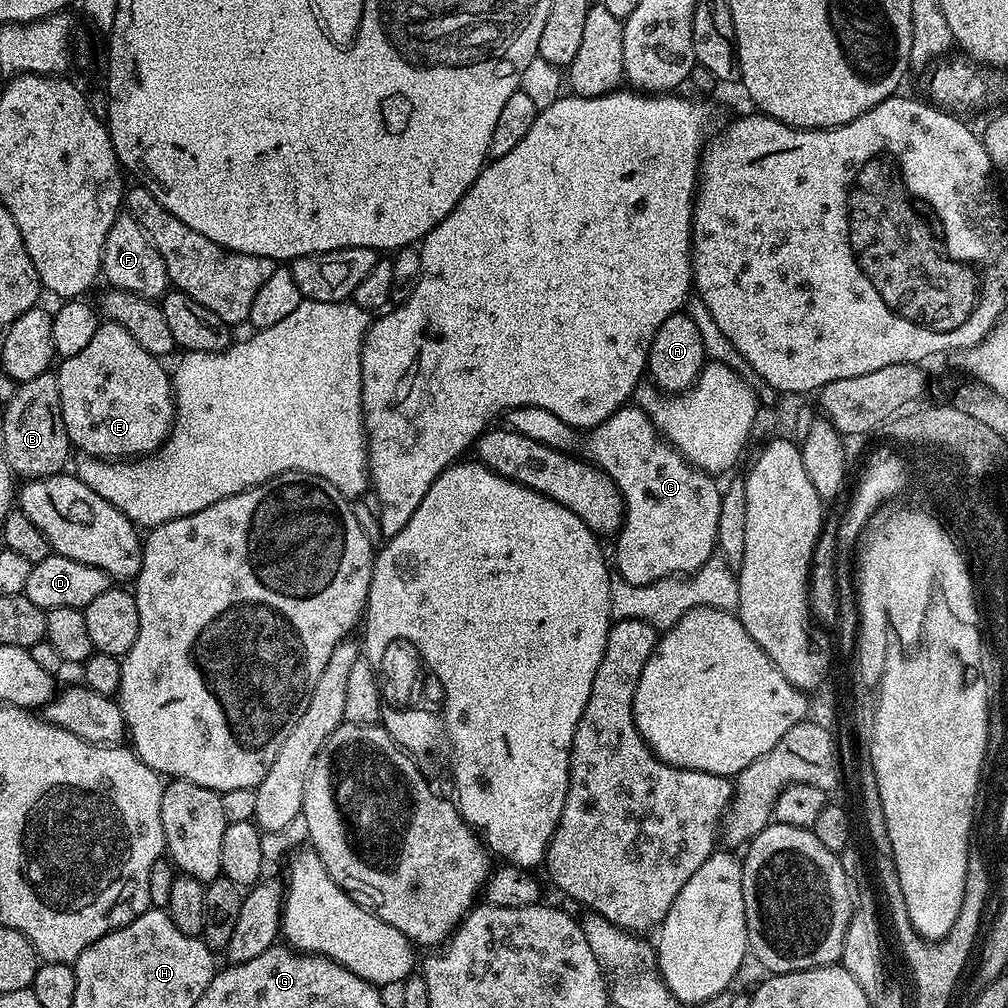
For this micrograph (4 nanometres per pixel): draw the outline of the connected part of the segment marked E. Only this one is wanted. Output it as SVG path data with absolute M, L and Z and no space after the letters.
M111 322L101 323L99 330L90 338L90 342L79 354L63 357L59 361L54 375L58 382L58 394L60 395L60 405L62 406L62 422L66 426L66 434L73 449L81 448L84 456L98 456L101 458L139 458L149 455L156 451L163 444L164 439L168 436L168 431L172 429L172 421L176 418L176 402L172 395L172 382L170 379L169 369L164 369L157 357L150 355L122 326Z

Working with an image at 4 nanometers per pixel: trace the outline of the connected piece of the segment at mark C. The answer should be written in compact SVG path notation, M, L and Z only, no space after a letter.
M625 406L620 408L614 414L610 414L610 418L606 418L606 422L602 422L597 428L587 429L584 440L583 455L587 457L596 467L601 468L606 475L611 478L618 486L618 490L624 499L624 523L615 537L616 543L616 564L614 560L615 575L621 576L630 582L633 586L646 586L647 583L658 582L659 579L670 579L672 577L689 577L697 572L708 559L714 556L717 551L716 535L718 534L718 518L720 517L720 498L722 495L721 485L716 485L711 475L706 472L701 472L699 468L688 463L688 460L683 456L678 449L673 448L667 440L661 436L660 432L654 426L654 422L650 417L642 411L638 406Z

